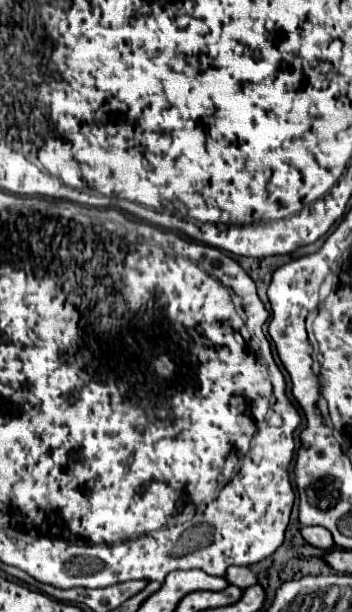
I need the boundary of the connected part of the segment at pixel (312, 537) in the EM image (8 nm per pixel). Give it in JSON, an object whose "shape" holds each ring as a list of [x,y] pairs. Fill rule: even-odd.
{"shape":[[[304,526],[302,528],[302,536],[308,544],[320,548],[320,550],[330,550],[334,548],[334,540],[332,534],[328,530],[324,530],[322,526]]]}

